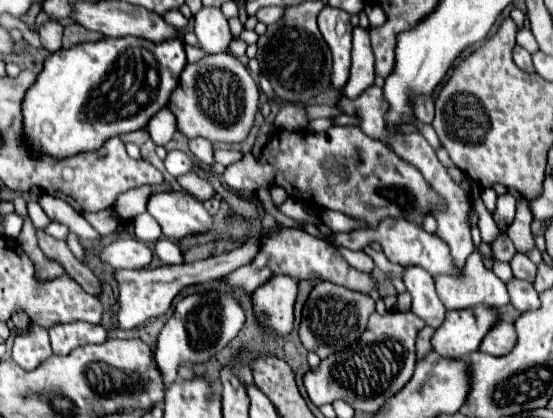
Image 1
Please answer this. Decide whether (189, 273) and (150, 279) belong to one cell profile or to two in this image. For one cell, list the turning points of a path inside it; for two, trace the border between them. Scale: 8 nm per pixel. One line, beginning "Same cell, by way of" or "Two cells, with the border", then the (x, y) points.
Same cell, by way of (170, 275)

